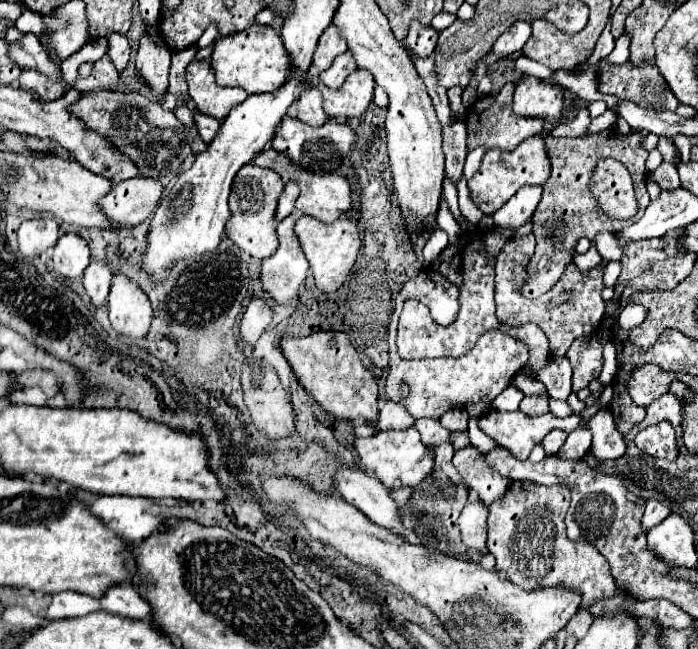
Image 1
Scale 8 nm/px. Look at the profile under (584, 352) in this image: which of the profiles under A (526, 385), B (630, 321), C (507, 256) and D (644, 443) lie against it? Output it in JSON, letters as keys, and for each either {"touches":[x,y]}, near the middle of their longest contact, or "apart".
{"A":"apart","B":"apart","C":{"touches":[578,337]},"D":"apart"}

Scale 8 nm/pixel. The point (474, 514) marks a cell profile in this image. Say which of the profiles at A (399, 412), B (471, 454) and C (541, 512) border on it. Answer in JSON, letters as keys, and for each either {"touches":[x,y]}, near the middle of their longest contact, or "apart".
{"A":"apart","B":{"touches":[481,501]},"C":{"touches":[487,526]}}

